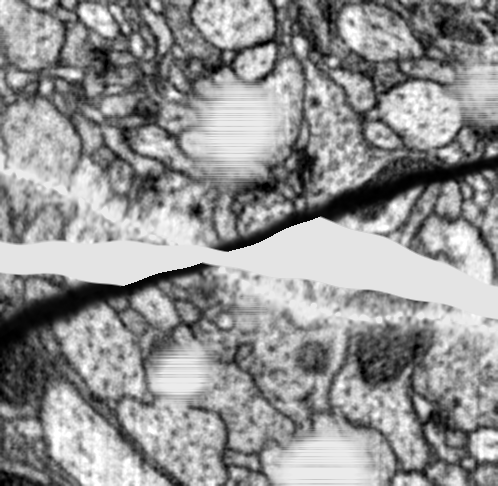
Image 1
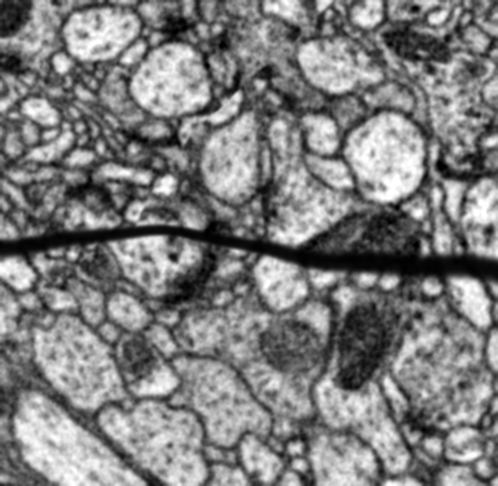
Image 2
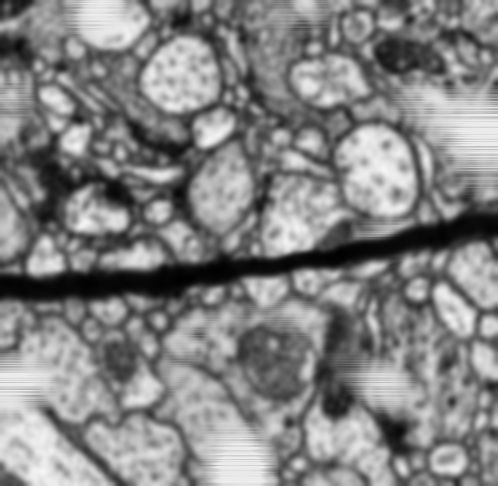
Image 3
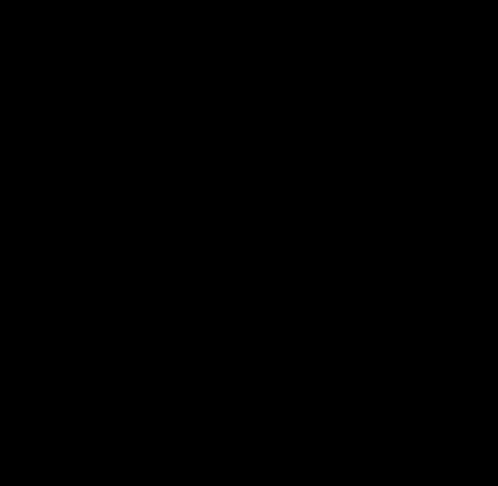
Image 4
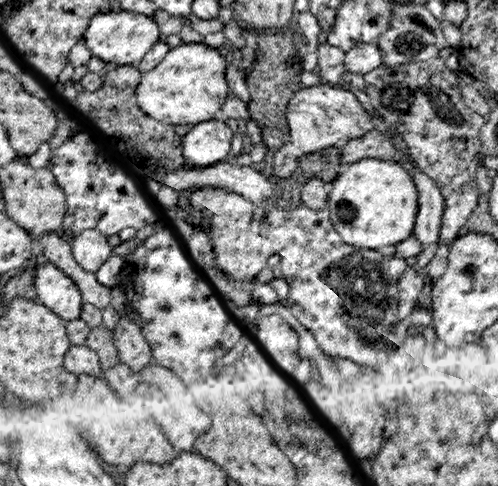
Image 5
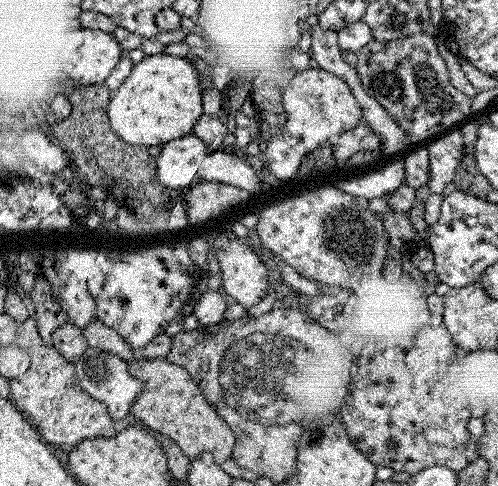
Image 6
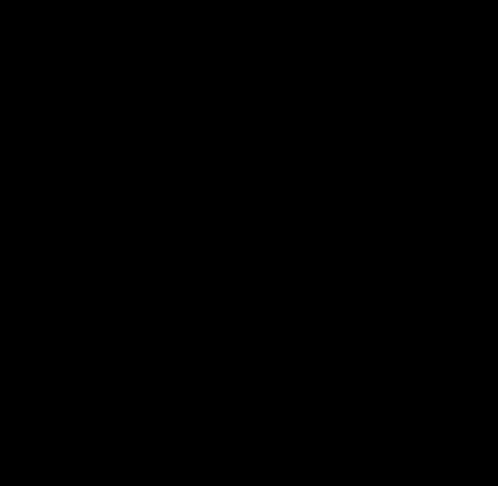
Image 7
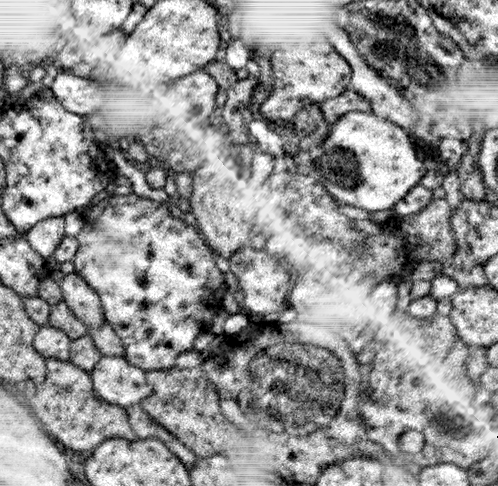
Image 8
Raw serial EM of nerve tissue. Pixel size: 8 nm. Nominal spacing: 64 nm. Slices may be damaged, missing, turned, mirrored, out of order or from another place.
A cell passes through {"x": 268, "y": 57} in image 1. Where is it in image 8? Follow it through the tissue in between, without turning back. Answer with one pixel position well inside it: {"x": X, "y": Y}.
{"x": 191, "y": 98}

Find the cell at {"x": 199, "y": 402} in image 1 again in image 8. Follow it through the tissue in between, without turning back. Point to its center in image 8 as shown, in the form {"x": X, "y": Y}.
{"x": 184, "y": 402}

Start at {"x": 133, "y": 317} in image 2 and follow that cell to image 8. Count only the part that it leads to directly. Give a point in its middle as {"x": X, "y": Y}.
{"x": 81, "y": 299}

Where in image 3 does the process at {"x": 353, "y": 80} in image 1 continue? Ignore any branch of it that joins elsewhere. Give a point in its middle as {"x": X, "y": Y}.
{"x": 309, "y": 140}

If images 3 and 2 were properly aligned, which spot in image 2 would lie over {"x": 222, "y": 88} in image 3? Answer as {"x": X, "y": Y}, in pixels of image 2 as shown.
{"x": 208, "y": 91}

